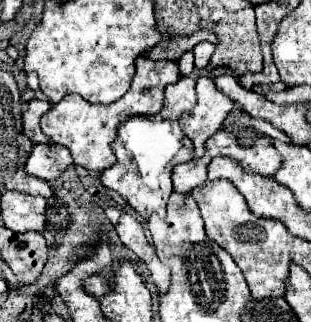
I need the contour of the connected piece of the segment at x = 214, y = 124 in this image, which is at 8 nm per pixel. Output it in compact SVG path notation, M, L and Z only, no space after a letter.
M207 70L197 80L197 106L181 116L181 128L183 132L193 140L195 144L195 156L203 156L205 152L205 140L213 136L221 126L225 116L233 106L229 106L229 100L217 92L213 84L213 72L221 70Z

